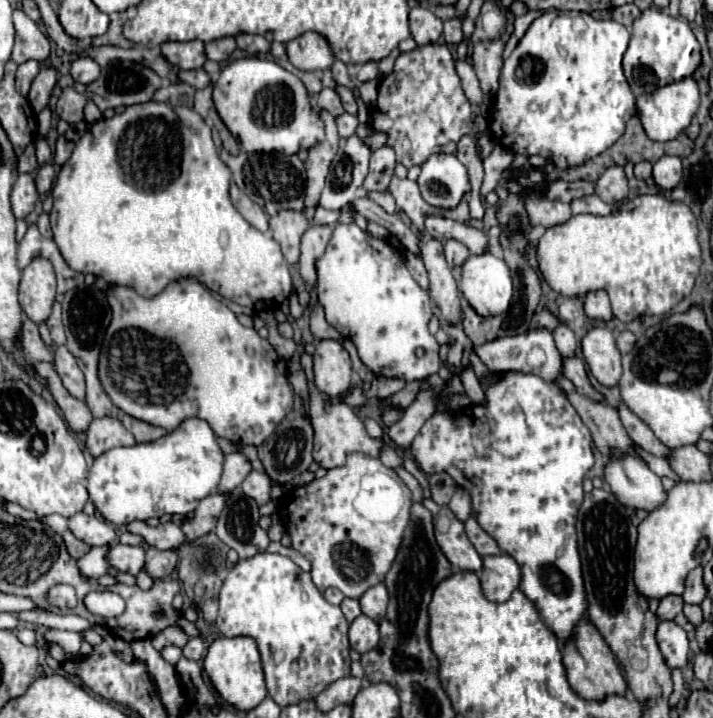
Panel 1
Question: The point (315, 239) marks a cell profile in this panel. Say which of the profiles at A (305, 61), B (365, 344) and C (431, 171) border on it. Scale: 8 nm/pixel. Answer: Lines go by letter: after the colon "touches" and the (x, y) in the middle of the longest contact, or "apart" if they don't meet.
A: apart
B: touches (320, 257)
C: apart

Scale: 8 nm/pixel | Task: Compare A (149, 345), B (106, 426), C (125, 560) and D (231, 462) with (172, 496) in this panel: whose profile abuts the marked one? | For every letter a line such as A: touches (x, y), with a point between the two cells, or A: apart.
A: touches (196, 417)
B: touches (113, 447)
C: apart
D: touches (221, 473)

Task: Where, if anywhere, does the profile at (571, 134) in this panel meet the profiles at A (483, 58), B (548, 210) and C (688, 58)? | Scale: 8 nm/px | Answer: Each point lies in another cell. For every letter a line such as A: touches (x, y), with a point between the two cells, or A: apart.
A: touches (498, 80)
B: apart
C: touches (624, 73)

